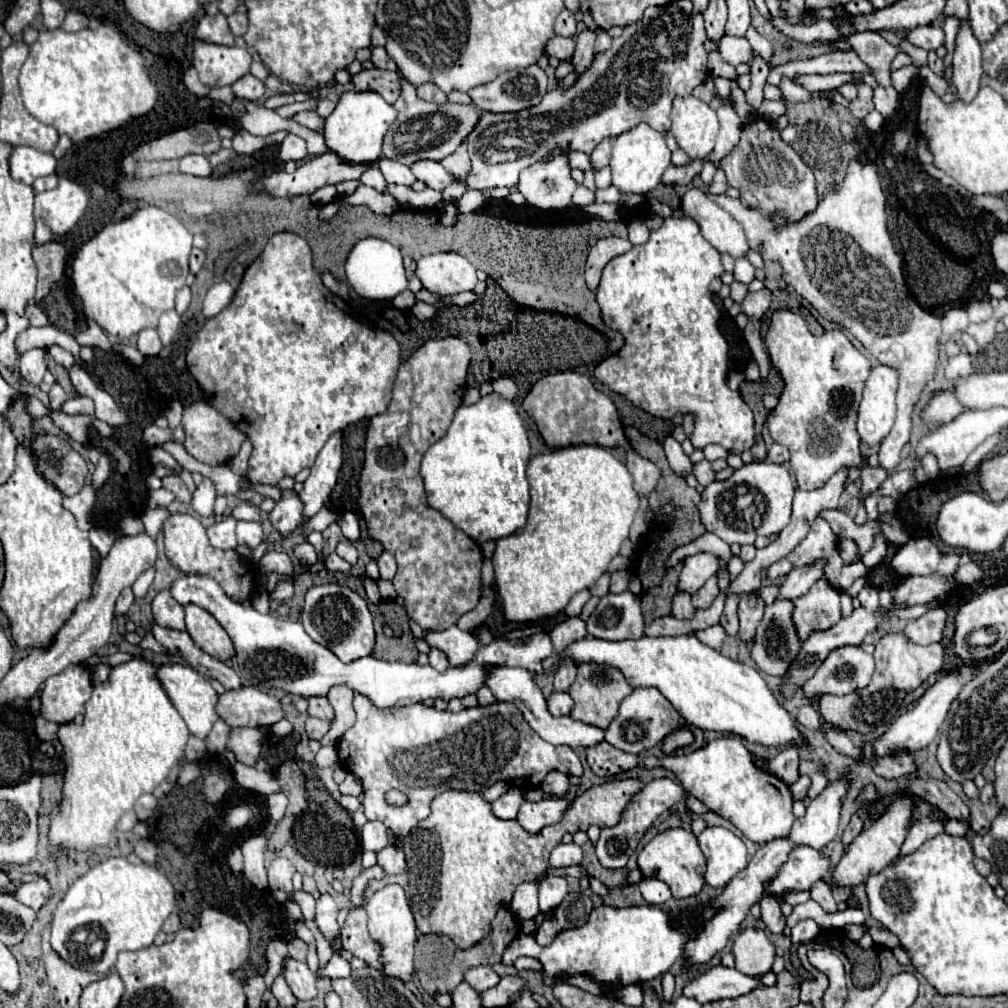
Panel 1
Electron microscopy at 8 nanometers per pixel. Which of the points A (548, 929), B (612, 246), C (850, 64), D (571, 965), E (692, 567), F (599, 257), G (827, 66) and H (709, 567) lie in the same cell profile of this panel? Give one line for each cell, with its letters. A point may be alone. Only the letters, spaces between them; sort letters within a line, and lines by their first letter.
A
B F
C G
D
E H

